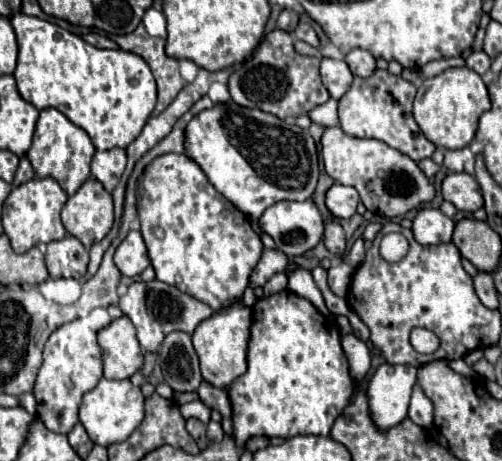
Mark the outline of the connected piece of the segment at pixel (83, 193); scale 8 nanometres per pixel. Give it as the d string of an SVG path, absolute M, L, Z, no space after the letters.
M93 176L73 194L69 196L69 200L65 202L63 210L61 210L61 218L63 218L63 226L65 230L79 238L81 244L85 248L91 248L91 244L103 240L103 236L111 230L113 226L113 198L111 194L103 188L101 182L97 182Z

